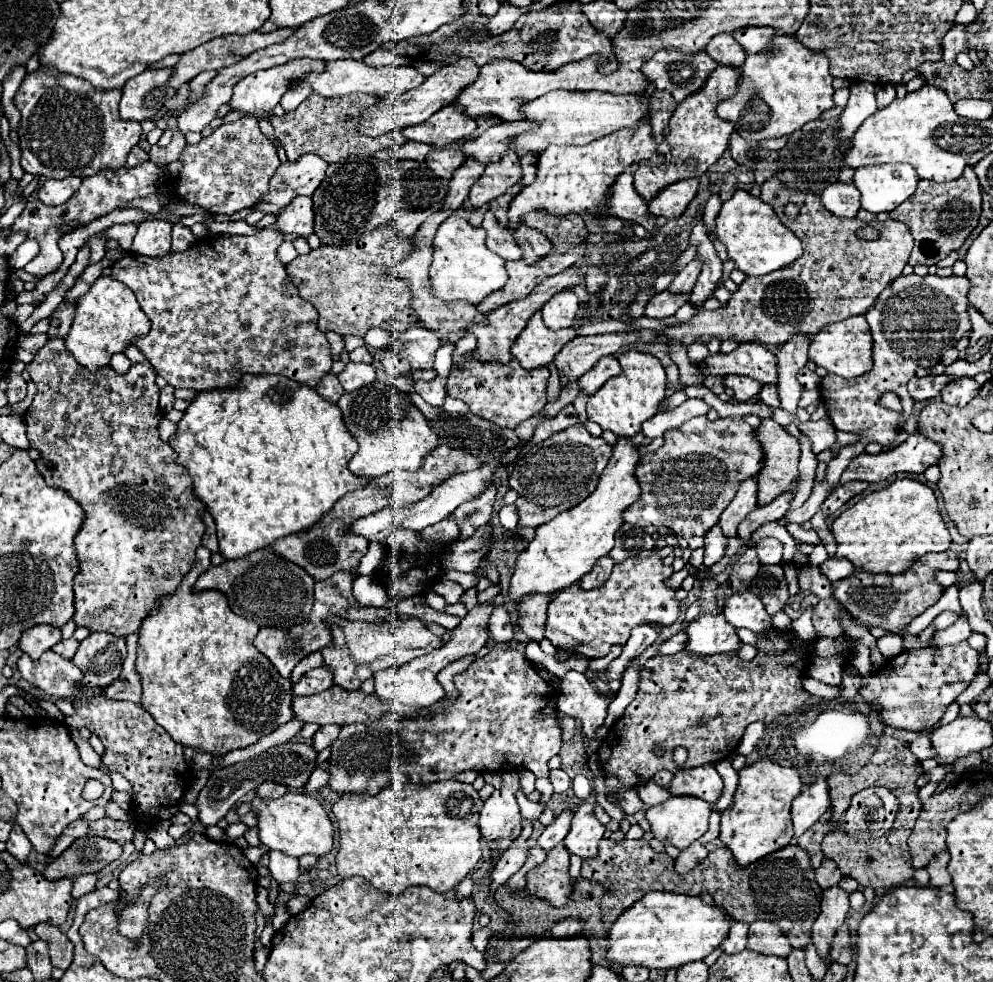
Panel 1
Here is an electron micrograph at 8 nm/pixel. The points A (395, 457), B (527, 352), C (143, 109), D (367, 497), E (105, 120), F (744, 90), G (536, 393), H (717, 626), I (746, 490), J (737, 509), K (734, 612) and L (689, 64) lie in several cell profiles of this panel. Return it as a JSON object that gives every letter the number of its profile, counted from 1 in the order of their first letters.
{"A":1,"B":2,"C":3,"D":4,"E":5,"F":6,"G":7,"H":8,"I":9,"J":9,"K":10,"L":11}

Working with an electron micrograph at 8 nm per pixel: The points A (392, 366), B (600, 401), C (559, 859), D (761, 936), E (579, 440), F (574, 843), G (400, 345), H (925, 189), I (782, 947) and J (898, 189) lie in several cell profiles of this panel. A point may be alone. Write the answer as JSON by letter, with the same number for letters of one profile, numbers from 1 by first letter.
{"A":1,"B":2,"C":3,"D":4,"E":5,"F":6,"G":7,"H":8,"I":4,"J":9}

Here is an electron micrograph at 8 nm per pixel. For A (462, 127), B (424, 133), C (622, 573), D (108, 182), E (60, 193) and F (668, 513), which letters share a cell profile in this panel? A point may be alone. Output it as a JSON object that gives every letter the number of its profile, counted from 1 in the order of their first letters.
{"A":1,"B":1,"C":2,"D":3,"E":4,"F":5}

